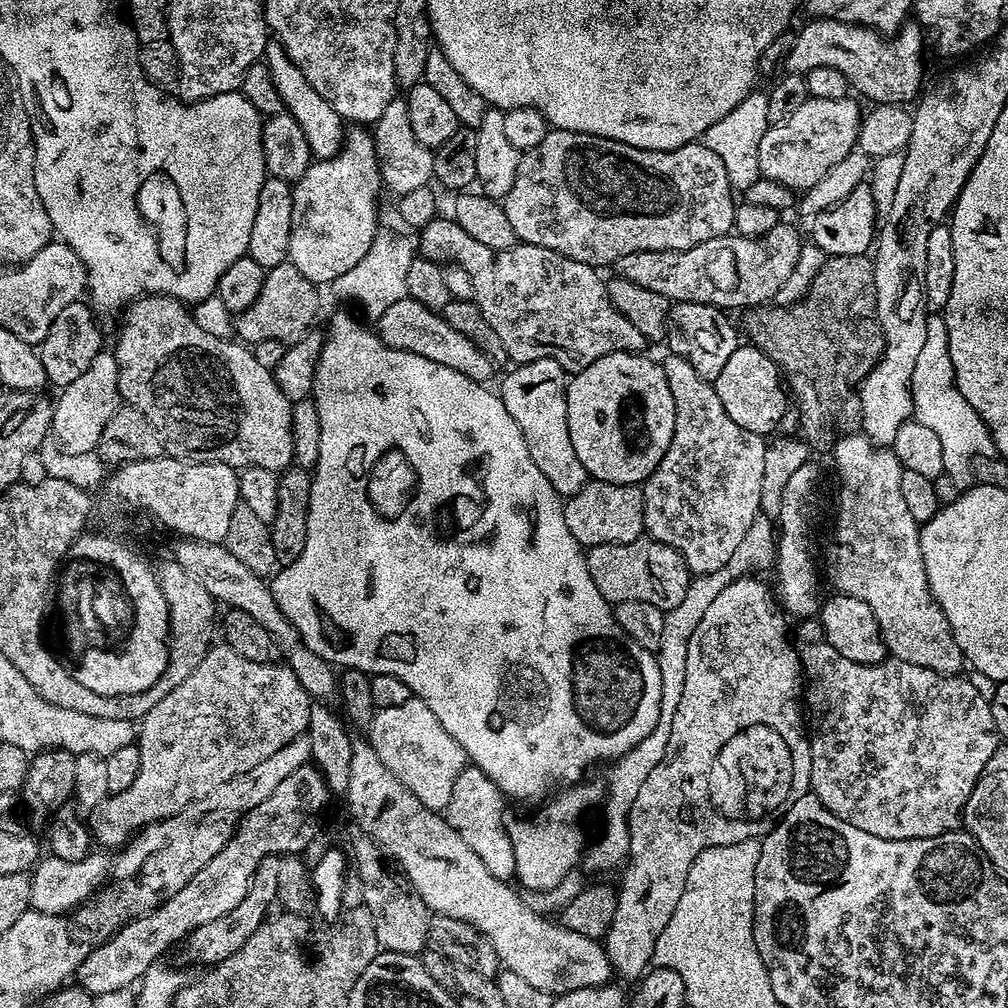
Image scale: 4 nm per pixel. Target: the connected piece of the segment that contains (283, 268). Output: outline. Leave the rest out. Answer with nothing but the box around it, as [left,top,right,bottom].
[234,263,321,346]

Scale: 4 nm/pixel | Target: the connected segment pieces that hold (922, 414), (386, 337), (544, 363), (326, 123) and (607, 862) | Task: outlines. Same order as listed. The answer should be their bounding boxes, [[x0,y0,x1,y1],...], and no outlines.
[[912,315,997,489],[374,295,494,382],[498,358,590,498],[266,43,346,160],[580,513,776,874]]

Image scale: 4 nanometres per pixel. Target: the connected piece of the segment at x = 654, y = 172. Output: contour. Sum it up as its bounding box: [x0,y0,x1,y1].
[502,128,737,266]

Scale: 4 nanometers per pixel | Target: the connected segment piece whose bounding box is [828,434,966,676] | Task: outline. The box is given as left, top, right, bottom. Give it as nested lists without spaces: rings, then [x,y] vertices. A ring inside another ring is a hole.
[[[863,434],[857,436],[844,436],[835,441],[834,447],[831,449],[830,455],[836,463],[836,476],[840,479],[840,493],[836,496],[836,529],[832,532],[832,545],[828,548],[828,580],[833,584],[837,593],[849,596],[850,598],[862,598],[862,602],[866,602],[870,606],[870,610],[874,610],[874,618],[878,618],[878,626],[882,630],[882,638],[886,642],[889,653],[895,659],[902,662],[910,662],[913,666],[926,666],[926,670],[934,670],[943,676],[959,676],[966,668],[964,652],[958,646],[958,642],[954,638],[954,630],[950,626],[950,622],[946,618],[946,614],[942,610],[942,606],[938,606],[938,602],[932,596],[932,590],[928,586],[926,578],[926,566],[922,562],[922,546],[920,545],[921,525],[911,516],[910,510],[906,507],[906,502],[902,499],[902,474],[904,467],[900,464],[891,447],[881,446],[874,441],[868,439]]]

